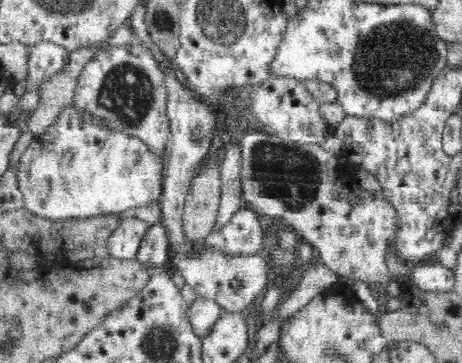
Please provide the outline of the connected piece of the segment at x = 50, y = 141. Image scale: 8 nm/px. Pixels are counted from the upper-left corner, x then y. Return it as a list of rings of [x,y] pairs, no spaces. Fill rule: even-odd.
[[[72,99],[57,111],[55,118],[40,133],[34,134],[19,155],[16,163],[18,190],[22,193],[25,208],[49,220],[69,221],[72,218],[120,213],[162,198],[170,159],[168,151],[168,144],[164,148],[154,148],[142,136],[108,127],[106,118],[78,106]]]

